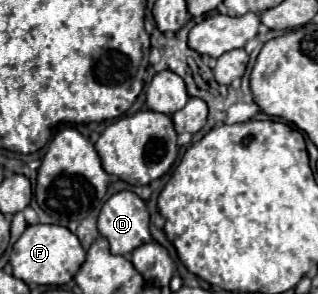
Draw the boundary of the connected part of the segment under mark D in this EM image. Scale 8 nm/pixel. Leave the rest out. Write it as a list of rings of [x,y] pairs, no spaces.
[[[128,190],[106,200],[98,216],[98,230],[110,242],[110,252],[122,256],[152,240],[146,204],[138,194]]]

